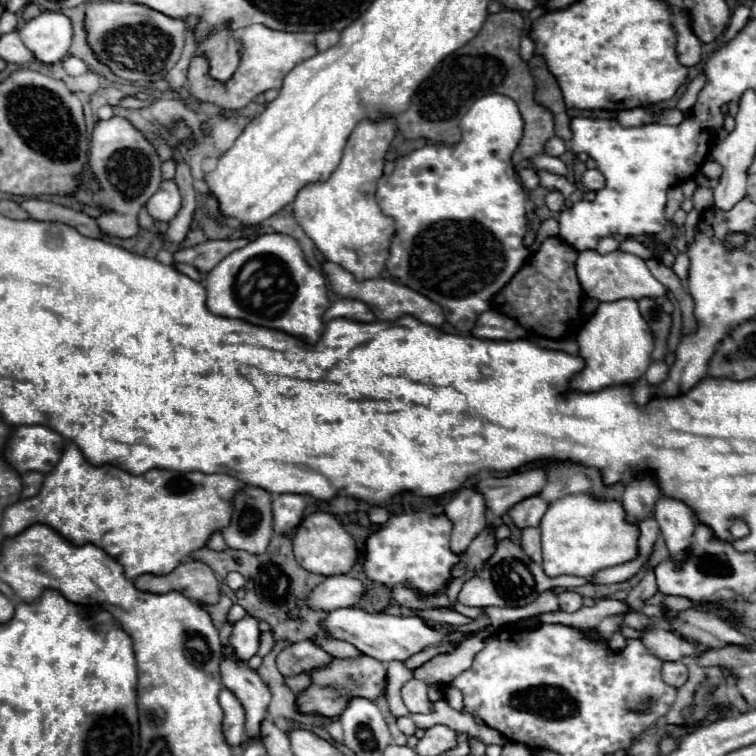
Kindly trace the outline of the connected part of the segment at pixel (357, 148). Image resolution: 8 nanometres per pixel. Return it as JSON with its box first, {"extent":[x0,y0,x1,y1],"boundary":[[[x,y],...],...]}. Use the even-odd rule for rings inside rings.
{"extent":[294,119,394,281],"boundary":[[[392,119],[360,121],[346,143],[342,161],[332,177],[324,183],[306,185],[294,201],[294,217],[318,251],[328,261],[342,265],[358,281],[374,279],[382,273],[394,235],[394,219],[386,217],[374,199],[376,183],[382,177],[384,155],[394,133]]]}

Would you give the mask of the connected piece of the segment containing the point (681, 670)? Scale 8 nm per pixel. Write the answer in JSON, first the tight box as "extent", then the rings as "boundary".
{"extent":[662,661,688,687],"boundary":[[[666,661],[664,663],[664,667],[662,667],[662,679],[668,683],[668,685],[672,685],[672,687],[682,687],[684,683],[686,683],[686,679],[688,679],[688,669],[686,669],[686,665],[682,663],[682,661]]]}

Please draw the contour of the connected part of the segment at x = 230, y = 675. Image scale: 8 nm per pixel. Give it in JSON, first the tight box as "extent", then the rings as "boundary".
{"extent":[220,649,270,749],"boundary":[[[226,649],[226,659],[220,663],[222,671],[222,683],[226,689],[230,689],[240,703],[246,709],[246,739],[242,743],[242,749],[246,749],[246,743],[250,739],[260,739],[258,727],[262,719],[266,719],[266,707],[270,703],[270,689],[266,683],[258,677],[258,673],[240,661],[234,659],[232,649]]]}

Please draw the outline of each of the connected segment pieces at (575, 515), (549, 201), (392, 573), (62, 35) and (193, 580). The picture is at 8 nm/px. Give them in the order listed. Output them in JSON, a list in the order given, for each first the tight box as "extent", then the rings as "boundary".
[{"extent":[540,495,638,577],"boundary":[[[566,495],[548,505],[540,521],[542,567],[546,575],[592,577],[596,571],[626,563],[638,553],[638,527],[624,521],[618,501],[598,501],[590,495]]]},{"extent":[546,191,564,211],"boundary":[[[550,191],[546,195],[546,205],[550,211],[562,211],[562,205],[564,205],[564,197],[560,191]]]},{"extent":[364,513,496,595],"boundary":[[[404,513],[404,515],[392,515],[390,521],[386,525],[382,525],[376,533],[372,533],[366,541],[366,561],[364,561],[364,571],[372,581],[378,583],[386,583],[386,585],[400,585],[404,581],[410,581],[410,585],[414,589],[422,589],[422,593],[430,595],[442,587],[448,585],[450,579],[450,569],[458,563],[464,561],[468,565],[468,569],[482,569],[482,565],[486,563],[486,559],[496,551],[496,539],[494,539],[494,529],[486,529],[482,531],[482,535],[478,535],[478,539],[474,539],[474,543],[468,547],[468,551],[464,555],[454,555],[450,551],[450,521],[446,519],[446,515],[438,515],[432,517],[430,513]]]},{"extent":[20,11,72,65],"boundary":[[[44,11],[20,29],[22,43],[46,65],[58,63],[68,55],[72,43],[72,23],[66,15]]]},{"extent":[134,561,220,605],"boundary":[[[186,561],[178,565],[170,575],[164,575],[164,577],[140,575],[134,579],[134,585],[140,591],[148,591],[148,593],[178,591],[188,599],[194,599],[206,605],[214,605],[220,599],[214,571],[200,561]]]}]

